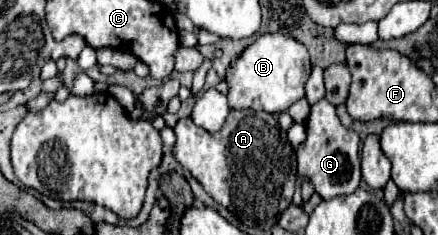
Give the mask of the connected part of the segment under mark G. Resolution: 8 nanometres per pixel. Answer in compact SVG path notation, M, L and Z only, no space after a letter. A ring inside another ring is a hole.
M325 98L311 106L311 116L307 120L307 140L297 148L297 172L301 178L309 178L315 186L315 192L323 200L331 200L335 196L353 194L361 182L359 168L359 136L345 128L337 114L335 106Z

